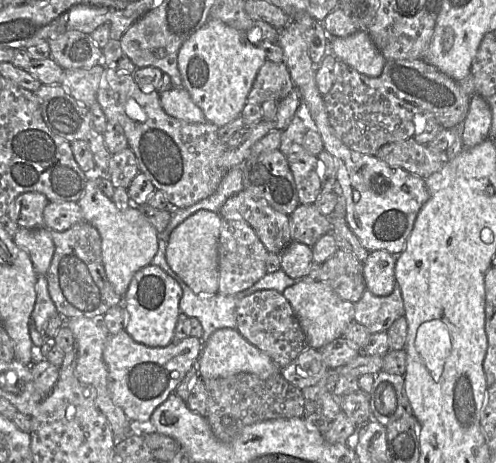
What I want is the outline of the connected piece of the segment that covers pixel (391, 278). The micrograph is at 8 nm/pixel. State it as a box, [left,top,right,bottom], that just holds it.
[363,251,396,296]

